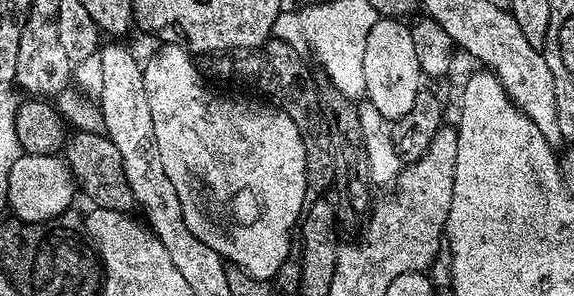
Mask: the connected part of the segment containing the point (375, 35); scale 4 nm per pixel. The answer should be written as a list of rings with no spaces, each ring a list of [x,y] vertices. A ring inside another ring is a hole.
[[[380,18],[372,26],[364,48],[365,95],[380,116],[395,120],[408,114],[421,89],[422,75],[410,28],[399,19]]]

